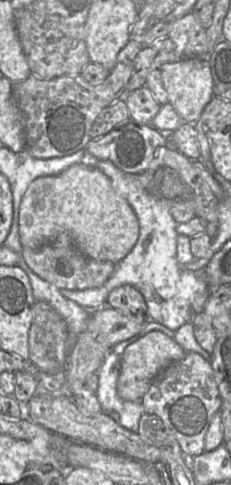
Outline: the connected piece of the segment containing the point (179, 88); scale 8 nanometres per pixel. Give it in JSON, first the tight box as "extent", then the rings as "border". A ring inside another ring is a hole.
{"extent":[161,59,214,124],"border":[[[182,59],[161,66],[168,104],[185,123],[193,124],[214,97],[213,78],[207,61]]]}

